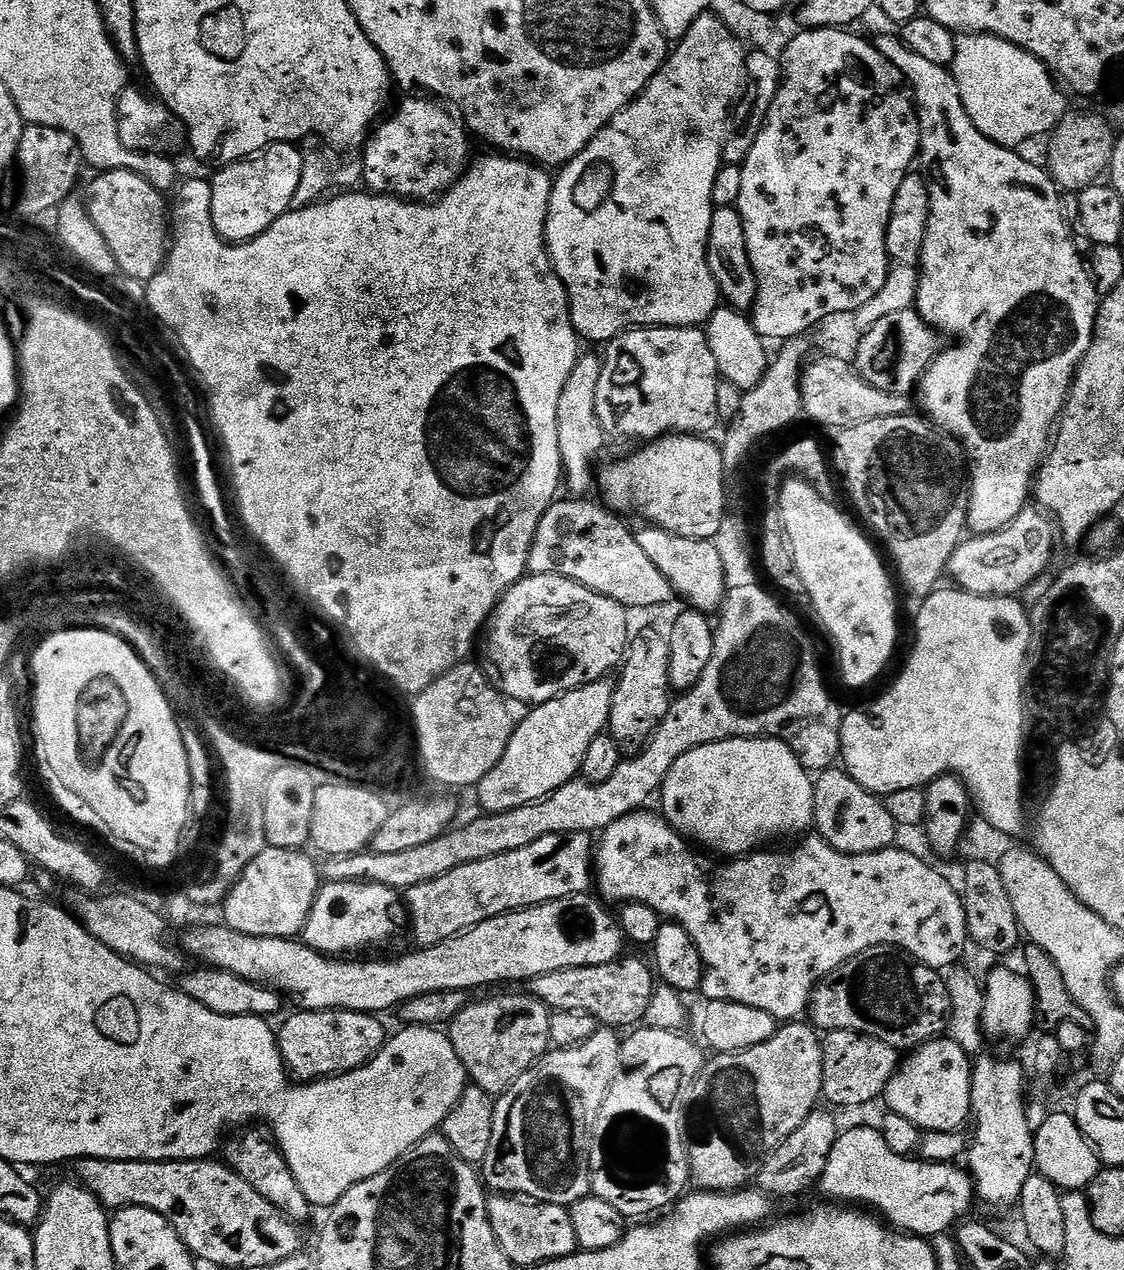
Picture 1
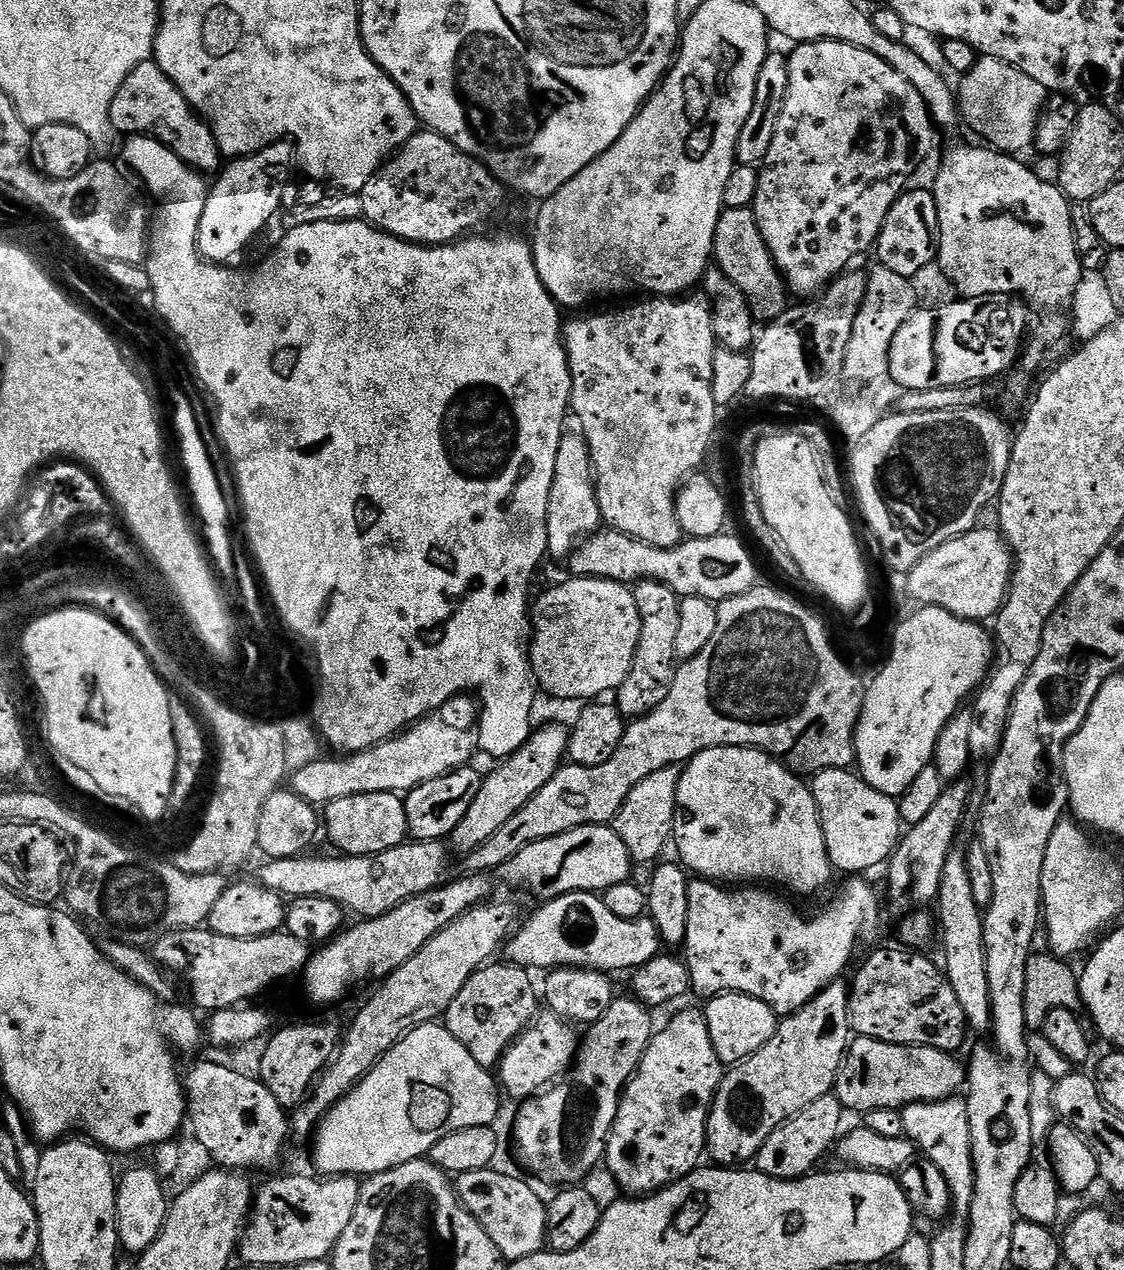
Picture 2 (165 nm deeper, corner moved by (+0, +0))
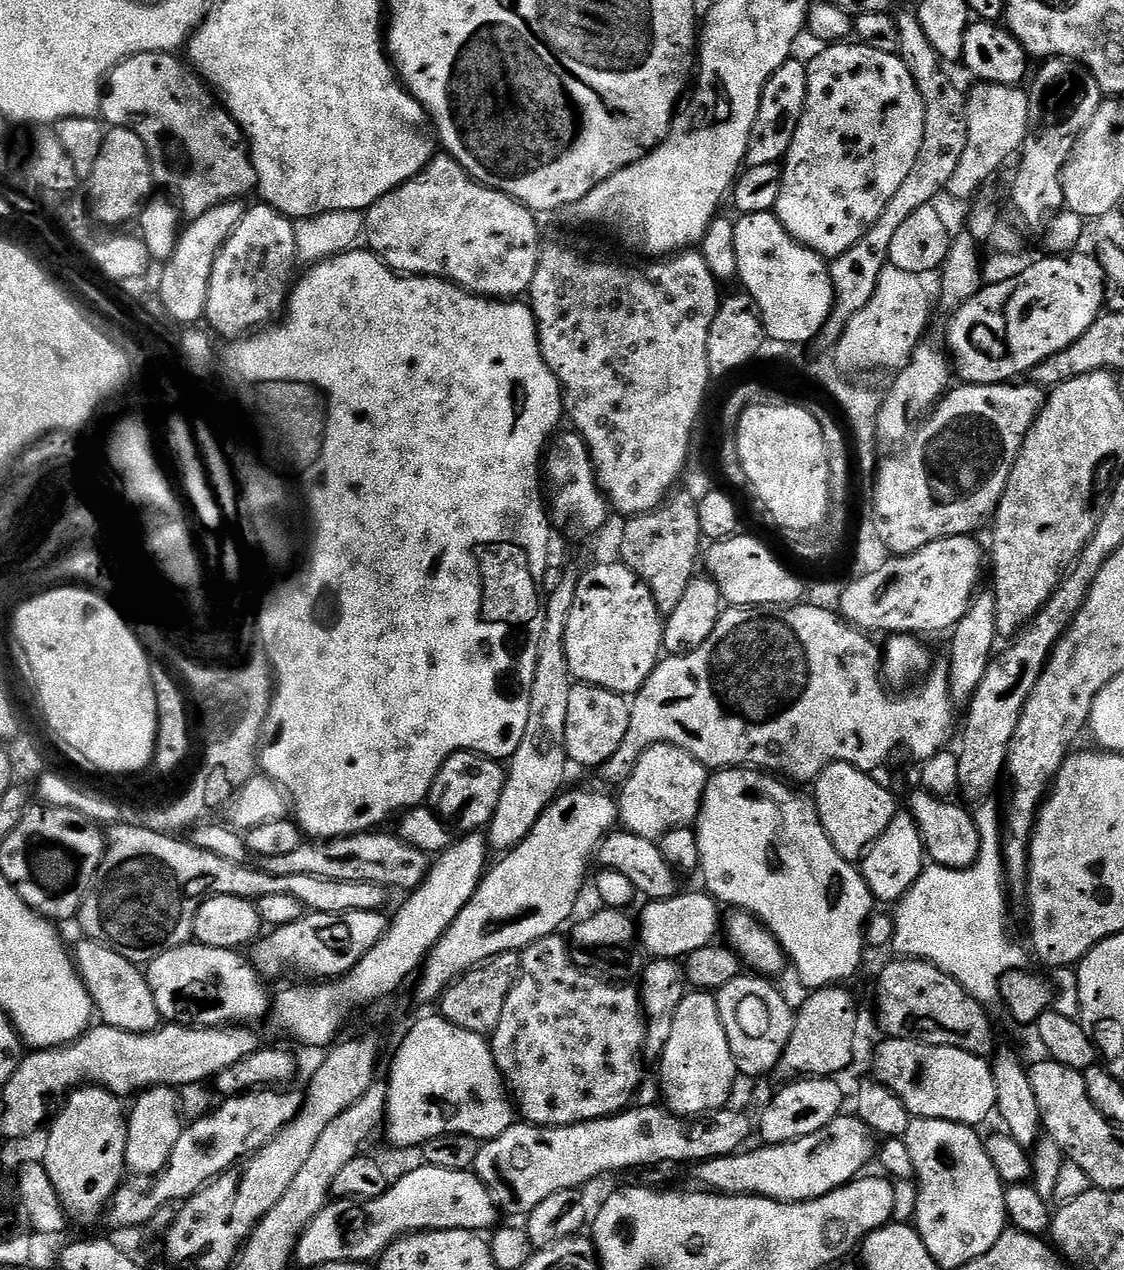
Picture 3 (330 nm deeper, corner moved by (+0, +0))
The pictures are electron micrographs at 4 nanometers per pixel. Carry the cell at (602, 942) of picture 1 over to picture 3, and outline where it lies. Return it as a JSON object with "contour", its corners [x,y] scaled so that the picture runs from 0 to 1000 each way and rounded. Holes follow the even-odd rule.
{"contour":[[[606,702],[592,709],[578,709],[572,713],[574,715],[569,718],[569,724],[568,721],[568,743],[577,754],[604,757],[638,739],[637,734],[639,737],[642,731],[641,716],[629,702],[622,702]]]}

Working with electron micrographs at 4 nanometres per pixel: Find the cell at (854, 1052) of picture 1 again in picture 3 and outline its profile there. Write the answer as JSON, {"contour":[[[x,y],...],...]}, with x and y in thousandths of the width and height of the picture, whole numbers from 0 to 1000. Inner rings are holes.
{"contour":[[[786,817],[776,831],[776,844],[779,853],[790,857],[803,868],[811,880],[831,880],[872,887],[879,878],[886,876],[882,837],[859,827],[820,822],[817,819]]]}

